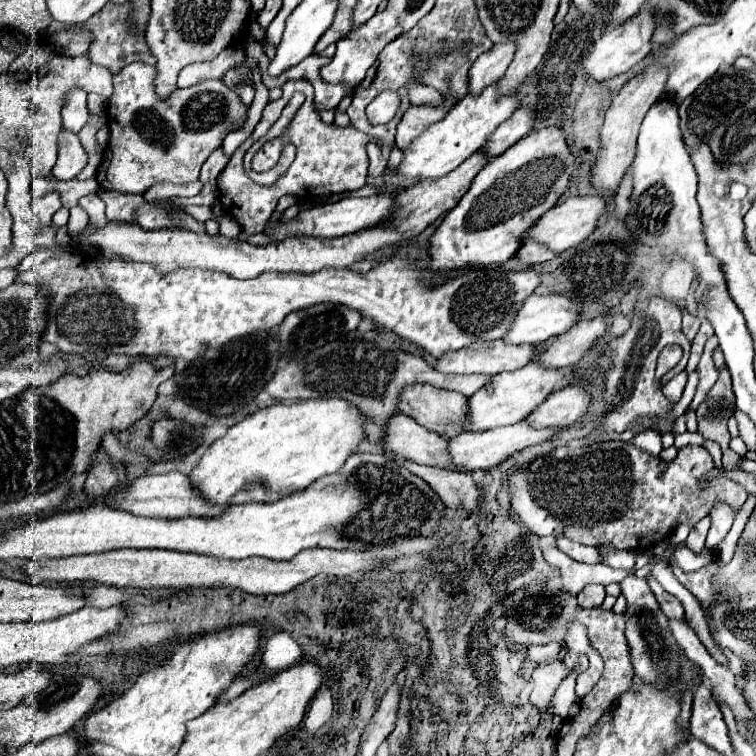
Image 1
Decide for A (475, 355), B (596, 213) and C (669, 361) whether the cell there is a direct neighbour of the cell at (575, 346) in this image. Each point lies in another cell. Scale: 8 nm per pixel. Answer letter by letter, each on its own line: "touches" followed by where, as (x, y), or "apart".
A: touches (536, 351)
B: apart
C: apart

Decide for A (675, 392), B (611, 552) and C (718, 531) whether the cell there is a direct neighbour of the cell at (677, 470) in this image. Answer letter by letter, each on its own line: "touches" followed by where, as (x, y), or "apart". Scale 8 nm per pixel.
A: apart
B: touches (616, 546)
C: touches (724, 502)

